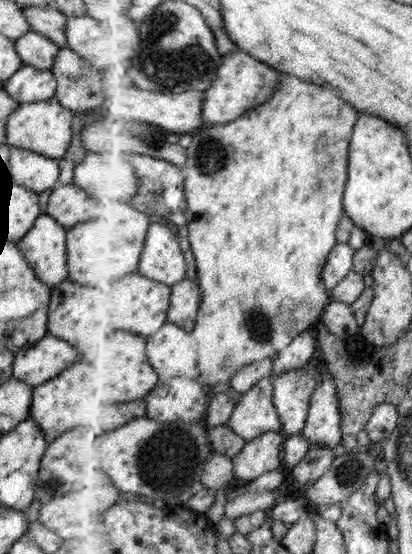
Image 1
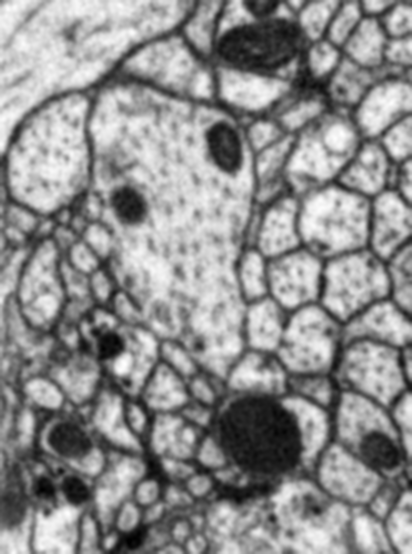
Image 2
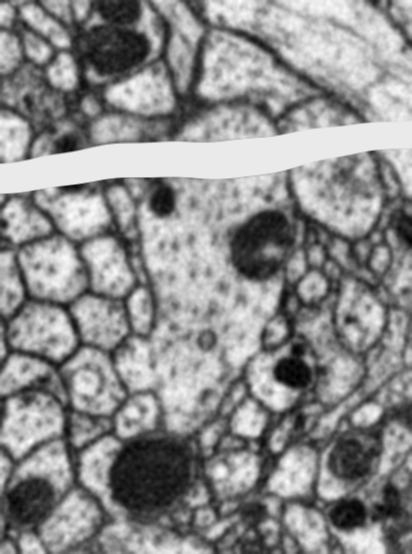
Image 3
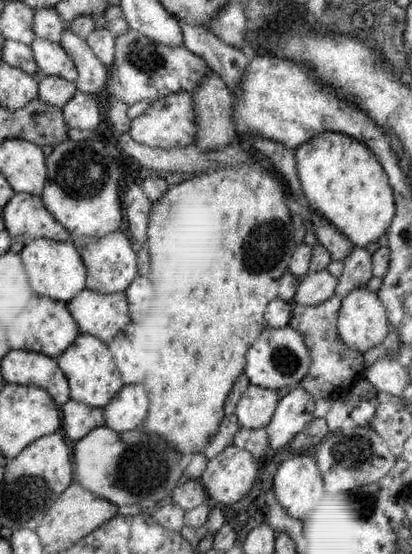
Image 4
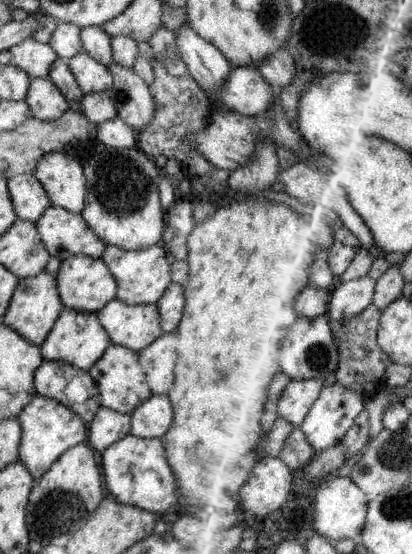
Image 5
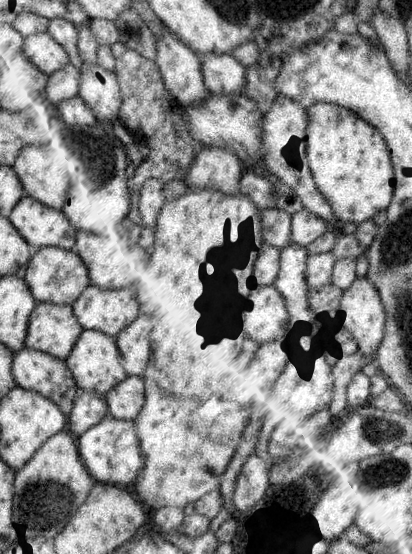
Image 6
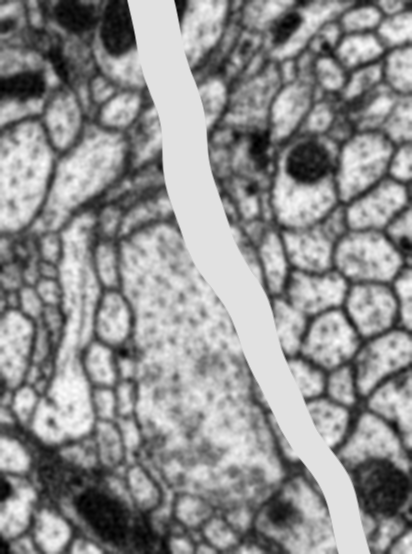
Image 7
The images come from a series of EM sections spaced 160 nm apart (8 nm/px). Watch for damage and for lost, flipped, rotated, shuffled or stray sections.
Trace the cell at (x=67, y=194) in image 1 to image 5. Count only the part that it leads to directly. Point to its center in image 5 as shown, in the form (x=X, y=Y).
(x=63, y=233)

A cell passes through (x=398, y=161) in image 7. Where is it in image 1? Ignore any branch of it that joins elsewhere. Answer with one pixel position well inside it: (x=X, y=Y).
(x=32, y=171)

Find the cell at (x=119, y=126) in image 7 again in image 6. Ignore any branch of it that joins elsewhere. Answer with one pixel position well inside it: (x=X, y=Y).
(x=222, y=75)

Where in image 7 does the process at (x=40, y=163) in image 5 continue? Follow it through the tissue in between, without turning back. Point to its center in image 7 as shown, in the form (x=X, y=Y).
(x=364, y=161)

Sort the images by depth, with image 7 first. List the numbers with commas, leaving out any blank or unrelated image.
7, 6, 5, 4, 3, 2, 1

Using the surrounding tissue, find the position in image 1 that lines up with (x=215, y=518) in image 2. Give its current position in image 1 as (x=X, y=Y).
(x=212, y=547)

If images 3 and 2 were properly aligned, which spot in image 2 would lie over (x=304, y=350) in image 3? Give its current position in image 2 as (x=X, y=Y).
(x=98, y=325)

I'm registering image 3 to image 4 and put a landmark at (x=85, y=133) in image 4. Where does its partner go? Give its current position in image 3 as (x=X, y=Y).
(x=73, y=107)

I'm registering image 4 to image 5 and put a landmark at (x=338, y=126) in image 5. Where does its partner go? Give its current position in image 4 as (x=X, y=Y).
(x=299, y=112)

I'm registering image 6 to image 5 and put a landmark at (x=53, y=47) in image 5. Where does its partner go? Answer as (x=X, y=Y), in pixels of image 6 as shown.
(x=7, y=20)

